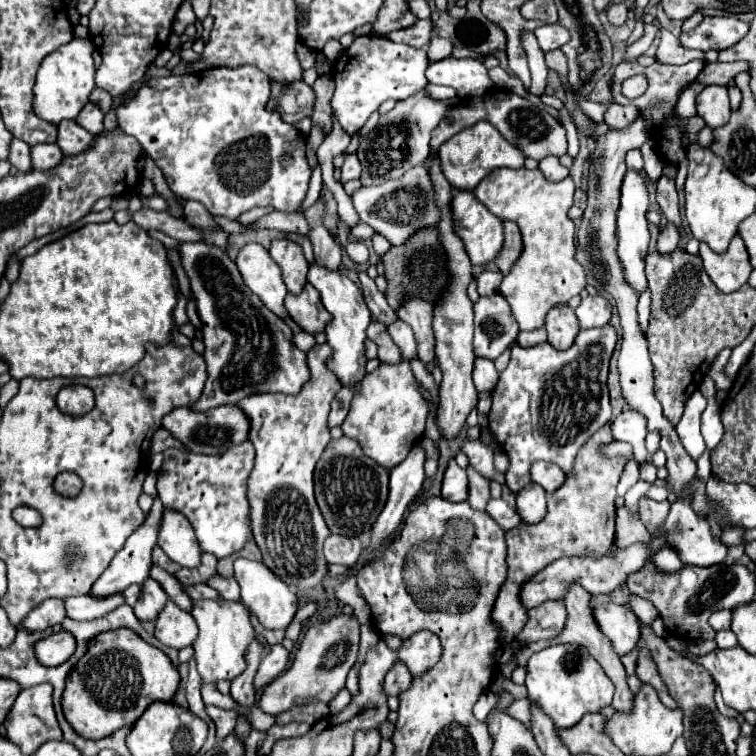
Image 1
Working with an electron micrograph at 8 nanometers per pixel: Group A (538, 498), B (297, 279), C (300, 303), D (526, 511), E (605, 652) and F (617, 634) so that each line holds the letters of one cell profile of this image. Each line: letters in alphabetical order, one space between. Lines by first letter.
A D
B
C
E
F

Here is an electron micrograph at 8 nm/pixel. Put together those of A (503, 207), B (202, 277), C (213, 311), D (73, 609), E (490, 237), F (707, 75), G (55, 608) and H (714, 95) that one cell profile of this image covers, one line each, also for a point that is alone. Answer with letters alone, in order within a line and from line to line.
A
B C
D
E
F
G
H

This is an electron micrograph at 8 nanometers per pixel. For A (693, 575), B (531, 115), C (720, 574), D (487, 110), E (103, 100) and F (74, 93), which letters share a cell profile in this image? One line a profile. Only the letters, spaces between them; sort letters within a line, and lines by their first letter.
A C
B D
E
F

